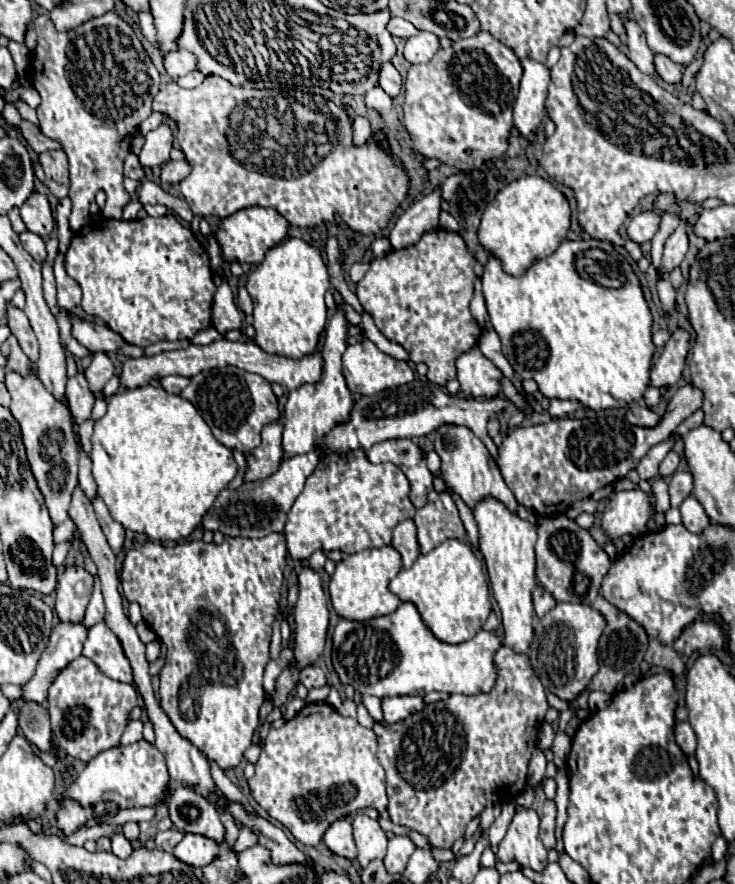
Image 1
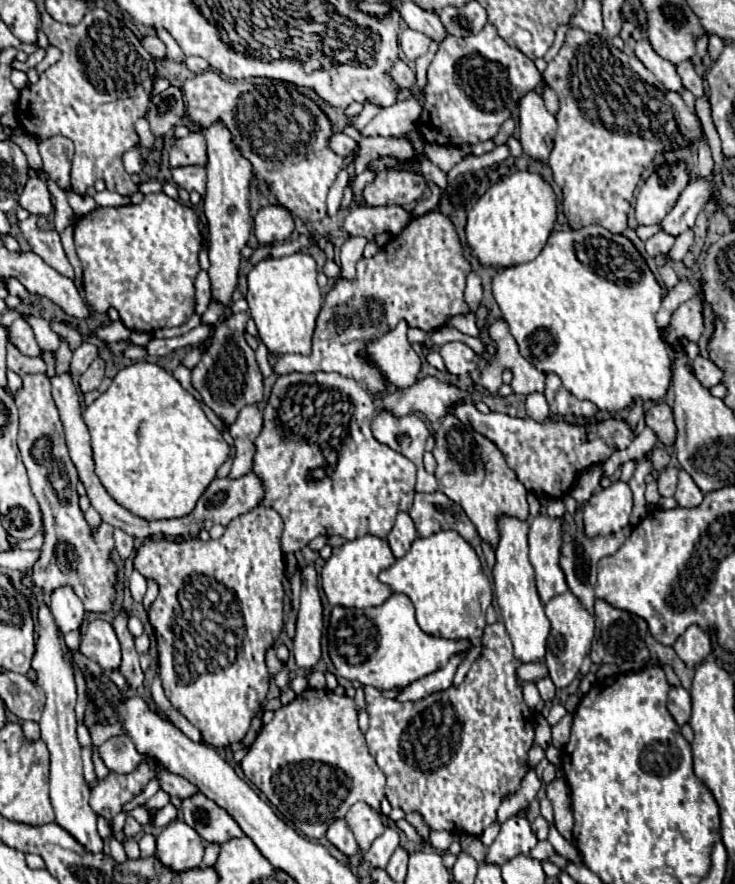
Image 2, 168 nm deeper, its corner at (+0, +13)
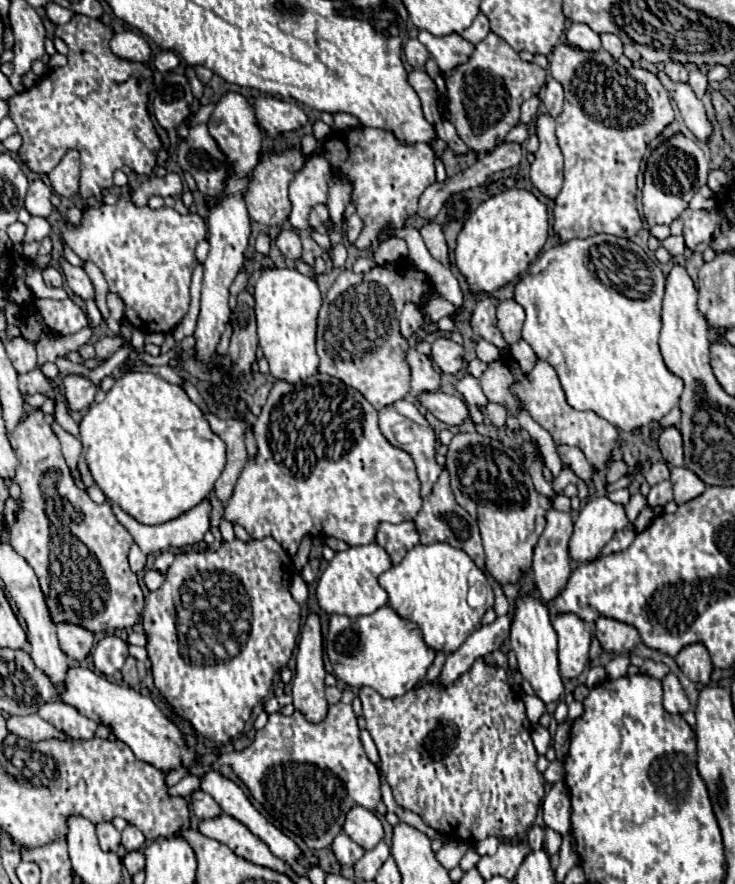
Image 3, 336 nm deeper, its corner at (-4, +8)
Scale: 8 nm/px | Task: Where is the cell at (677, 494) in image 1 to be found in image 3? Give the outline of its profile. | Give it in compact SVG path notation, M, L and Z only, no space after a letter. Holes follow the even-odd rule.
M665 480L663 484L657 484L651 488L649 496L647 496L647 504L653 508L653 506L665 506L669 500L673 500L673 488L671 488L671 482Z

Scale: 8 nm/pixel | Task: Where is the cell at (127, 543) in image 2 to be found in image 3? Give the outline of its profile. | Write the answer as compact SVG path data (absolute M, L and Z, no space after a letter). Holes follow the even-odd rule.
M133 544L133 546L131 546L131 552L129 552L129 564L131 564L131 570L133 570L133 572L145 570L145 562L147 562L147 556L139 550L137 544Z

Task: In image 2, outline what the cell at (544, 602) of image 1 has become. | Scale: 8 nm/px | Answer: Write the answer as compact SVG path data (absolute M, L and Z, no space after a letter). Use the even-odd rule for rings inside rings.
M539 499L543 511L539 517L531 519L529 531L529 559L535 569L535 583L541 603L547 603L555 595L565 593L567 581L559 567L559 527L561 519L551 519L545 513L547 499Z

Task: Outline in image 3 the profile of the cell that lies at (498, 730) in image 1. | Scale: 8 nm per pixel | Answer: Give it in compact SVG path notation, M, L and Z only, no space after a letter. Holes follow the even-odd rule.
M479 658L451 686L441 686L437 682L435 684L427 684L427 686L417 686L417 688L409 690L407 694L403 694L399 698L391 698L391 700L379 696L371 688L361 688L359 690L359 700L363 704L363 718L367 722L367 730L369 730L371 738L373 738L377 750L379 750L379 756L381 756L379 768L385 772L387 784L391 786L393 798L395 798L395 802L399 806L419 814L431 828L439 830L447 838L465 840L465 842L471 842L471 844L485 840L489 834L497 836L501 840L515 840L515 838L523 836L529 830L529 826L533 824L533 820L535 820L535 816L539 812L539 806L541 806L541 800L543 800L543 794L545 794L545 778L535 766L537 764L537 752L535 752L535 746L531 742L531 722L525 716L523 700L507 684L507 674L505 674L503 668L489 666L489 664L485 664L483 658Z

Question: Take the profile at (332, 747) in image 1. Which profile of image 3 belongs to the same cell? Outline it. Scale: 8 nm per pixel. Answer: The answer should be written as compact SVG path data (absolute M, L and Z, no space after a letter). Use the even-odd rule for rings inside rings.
M343 702L329 706L327 718L319 724L307 722L297 710L291 716L269 714L267 724L257 730L255 740L241 752L229 754L229 766L233 768L237 778L249 788L251 796L267 810L267 814L275 818L285 830L299 836L311 850L323 850L331 846L333 838L343 828L345 814L351 808L363 806L367 810L375 810L377 802L381 800L377 768L369 762L363 750L357 718L351 704Z

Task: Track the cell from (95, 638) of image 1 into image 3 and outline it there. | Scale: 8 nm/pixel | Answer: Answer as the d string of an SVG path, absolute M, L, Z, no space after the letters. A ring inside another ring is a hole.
M105 636L93 650L95 668L105 676L113 676L115 672L119 672L127 656L127 644L119 636Z

